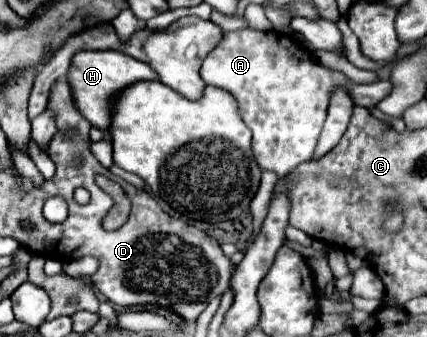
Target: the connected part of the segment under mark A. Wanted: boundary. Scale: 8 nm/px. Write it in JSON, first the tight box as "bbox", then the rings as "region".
{"bbox":[201,28,391,177],"region":[[[249,28],[223,34],[221,43],[203,61],[201,77],[207,85],[215,85],[225,91],[231,91],[231,95],[239,103],[241,119],[253,131],[253,151],[255,151],[259,167],[275,171],[279,177],[285,177],[299,163],[309,161],[313,157],[319,133],[323,129],[325,115],[327,115],[329,99],[337,87],[343,87],[345,91],[349,91],[353,103],[361,107],[377,105],[391,91],[389,81],[377,81],[377,83],[367,83],[367,85],[351,83],[343,73],[317,63],[313,55],[309,53],[309,49],[295,37],[270,30],[258,31],[257,39],[256,32]]]}

